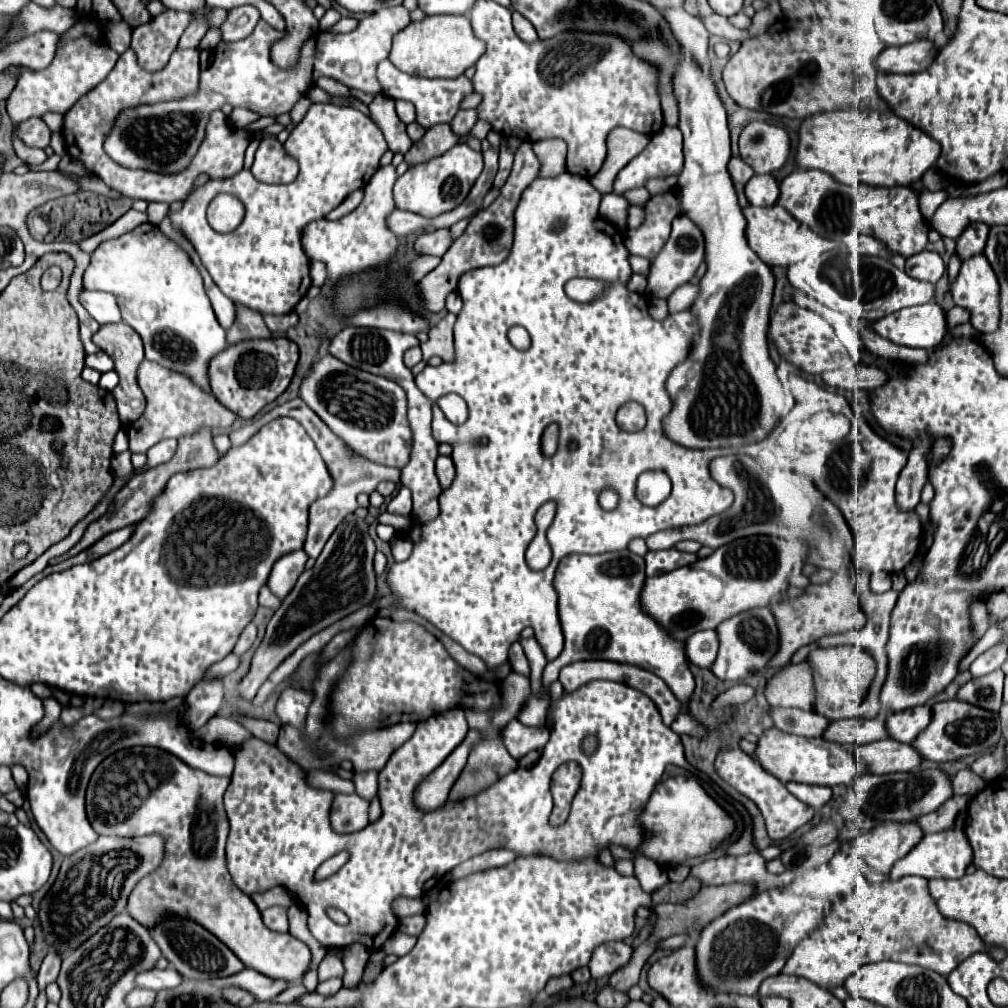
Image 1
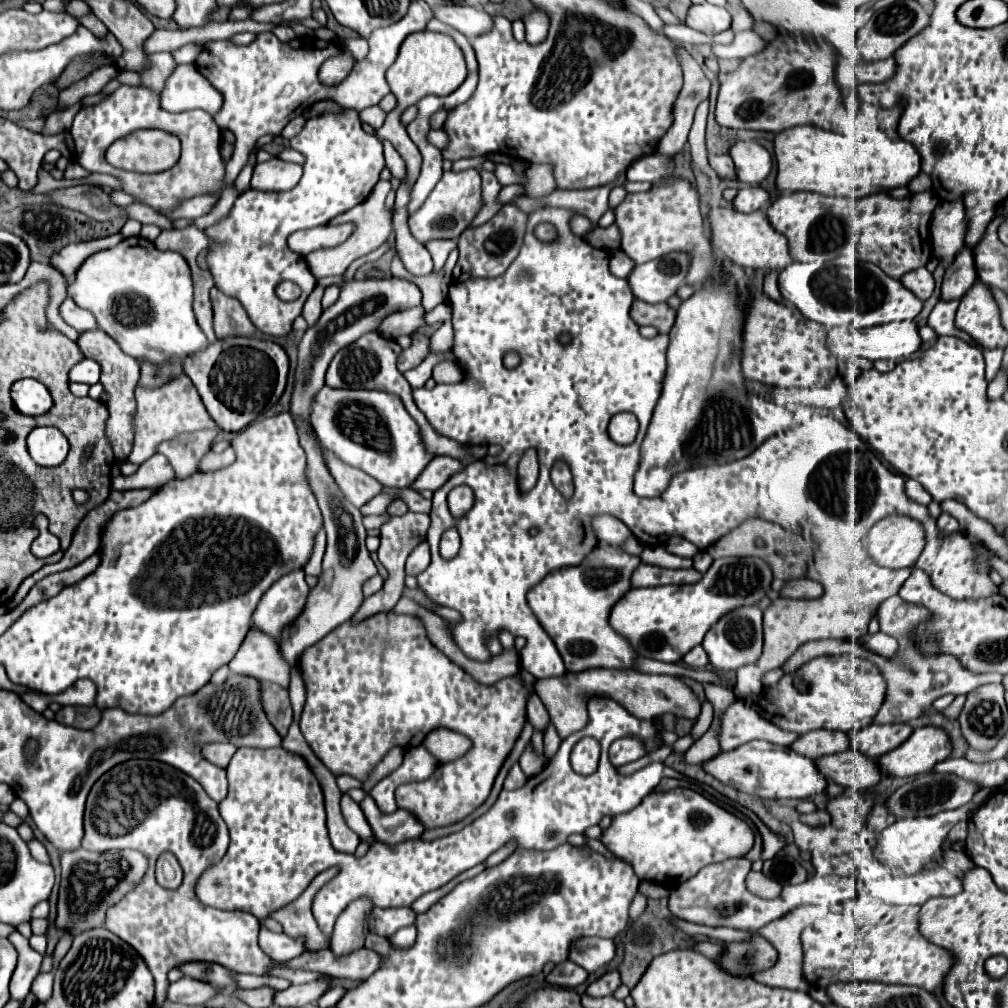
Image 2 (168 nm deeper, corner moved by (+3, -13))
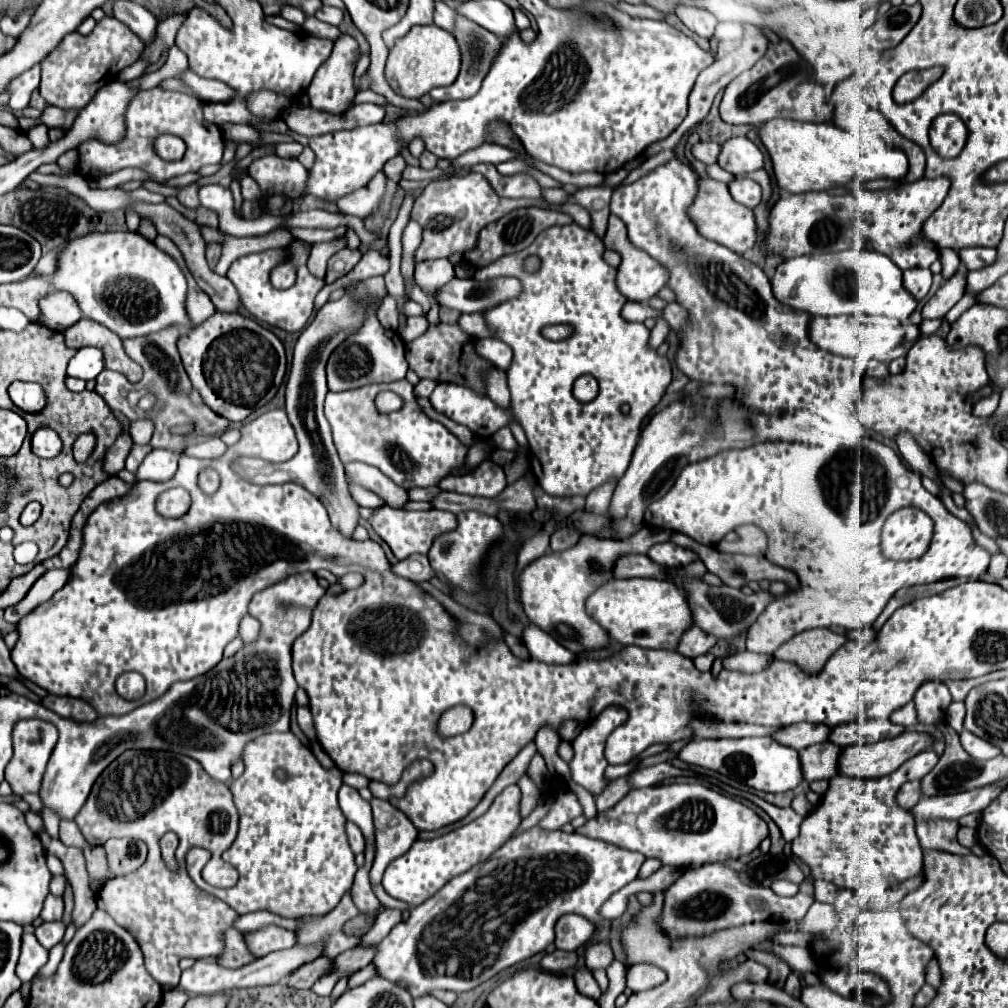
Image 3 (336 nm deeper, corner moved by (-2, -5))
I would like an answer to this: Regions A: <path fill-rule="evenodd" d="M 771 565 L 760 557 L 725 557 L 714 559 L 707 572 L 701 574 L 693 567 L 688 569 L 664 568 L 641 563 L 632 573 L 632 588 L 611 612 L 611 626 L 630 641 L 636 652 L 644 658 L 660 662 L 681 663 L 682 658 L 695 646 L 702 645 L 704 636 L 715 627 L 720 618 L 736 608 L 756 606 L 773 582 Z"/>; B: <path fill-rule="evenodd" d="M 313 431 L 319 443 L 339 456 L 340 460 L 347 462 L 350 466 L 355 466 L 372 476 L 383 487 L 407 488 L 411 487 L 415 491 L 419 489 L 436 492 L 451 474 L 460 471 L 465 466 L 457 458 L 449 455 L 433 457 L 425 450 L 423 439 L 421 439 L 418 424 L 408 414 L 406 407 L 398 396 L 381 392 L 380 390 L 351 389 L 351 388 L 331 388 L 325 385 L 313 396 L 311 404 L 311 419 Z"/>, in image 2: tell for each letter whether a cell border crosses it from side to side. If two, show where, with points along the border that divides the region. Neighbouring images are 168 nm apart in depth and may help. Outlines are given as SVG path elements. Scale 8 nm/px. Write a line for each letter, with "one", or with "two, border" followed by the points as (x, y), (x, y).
A: two, border (703, 574), (698, 581), (692, 583), (632, 588)
B: two, border (433, 457), (420, 472), (411, 486)

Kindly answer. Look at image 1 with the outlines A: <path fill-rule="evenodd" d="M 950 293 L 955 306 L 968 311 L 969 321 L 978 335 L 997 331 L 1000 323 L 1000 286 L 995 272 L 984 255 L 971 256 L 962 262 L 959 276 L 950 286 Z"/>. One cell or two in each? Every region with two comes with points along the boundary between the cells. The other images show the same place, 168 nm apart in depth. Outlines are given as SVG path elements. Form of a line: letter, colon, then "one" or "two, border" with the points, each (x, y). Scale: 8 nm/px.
A: one

